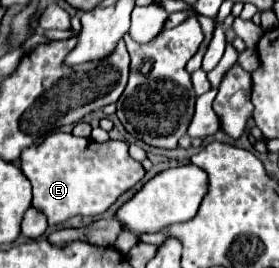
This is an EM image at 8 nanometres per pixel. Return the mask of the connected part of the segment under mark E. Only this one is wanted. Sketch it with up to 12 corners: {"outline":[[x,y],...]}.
{"outline":[[49,133],[21,153],[33,209],[99,215],[145,177],[127,141]]}

